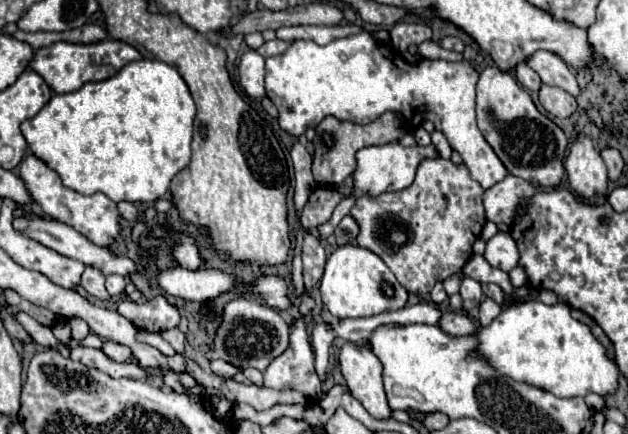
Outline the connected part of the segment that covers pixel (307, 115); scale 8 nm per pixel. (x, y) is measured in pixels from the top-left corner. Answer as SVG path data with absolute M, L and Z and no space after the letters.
M360 32L348 38L332 40L326 46L318 46L312 40L294 40L284 54L266 58L266 94L280 112L280 126L292 136L302 136L308 128L318 126L326 116L338 120L348 120L354 124L368 124L382 116L384 112L398 112L404 116L410 130L416 130L424 120L434 122L434 128L440 130L450 146L460 152L464 164L470 170L470 176L488 190L496 182L508 176L504 164L496 158L494 150L488 146L484 136L476 126L476 78L478 72L468 62L446 62L446 60L420 60L416 66L408 64L396 50L376 42L370 32Z

